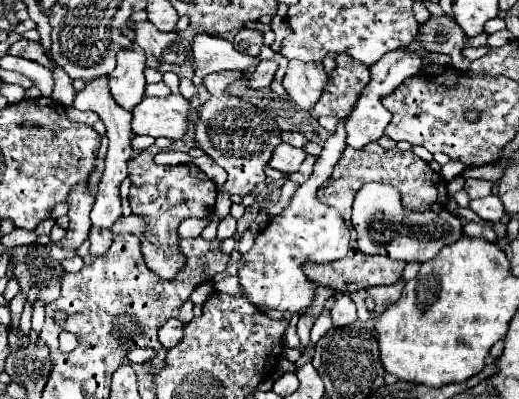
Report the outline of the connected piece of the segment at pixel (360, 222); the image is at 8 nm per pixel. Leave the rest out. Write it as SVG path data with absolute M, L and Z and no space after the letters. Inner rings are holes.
M363 184L353 200L351 214L353 228L357 230L357 246L363 254L381 254L391 260L403 262L429 262L447 244L461 238L461 222L447 210L409 212L401 204L401 194L389 184Z

